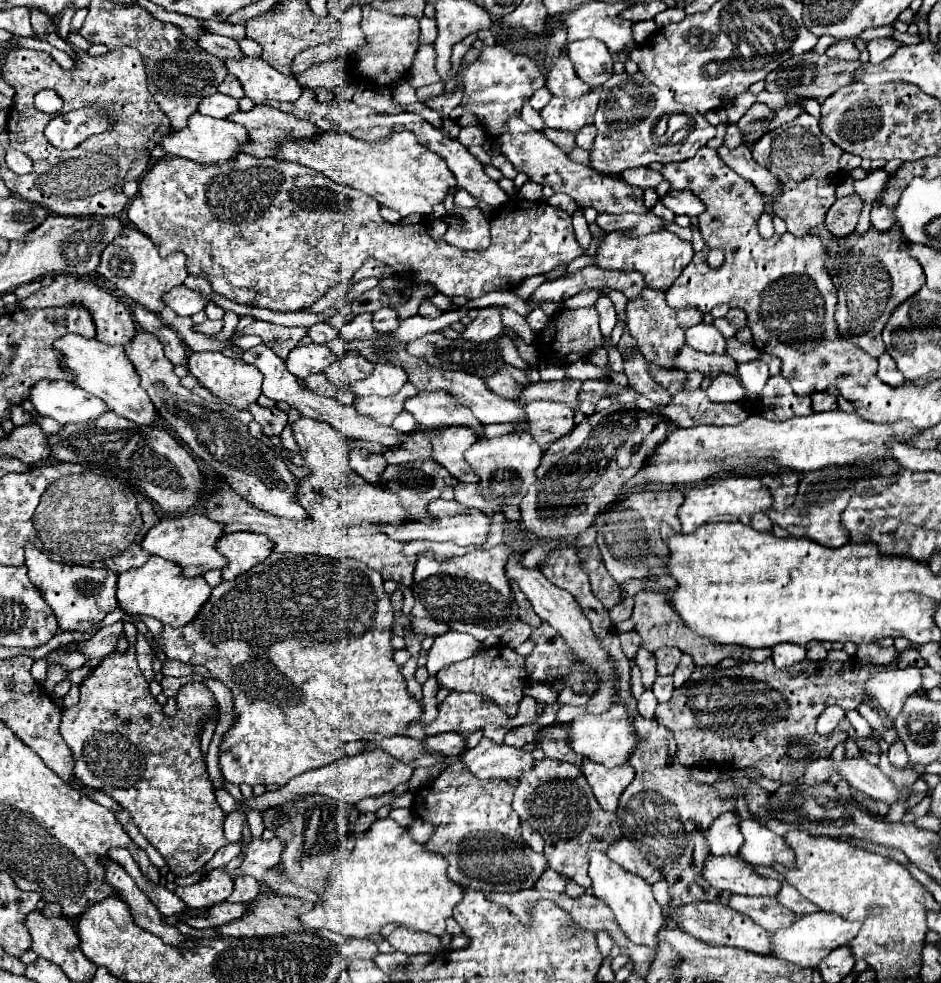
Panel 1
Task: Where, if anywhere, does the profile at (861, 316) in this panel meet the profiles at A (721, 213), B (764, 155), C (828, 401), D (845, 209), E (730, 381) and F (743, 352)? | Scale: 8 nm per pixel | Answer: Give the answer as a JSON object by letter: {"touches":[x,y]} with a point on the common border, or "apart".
{"A":{"touches":[837,301]},"B":{"touches":[816,226]},"C":"apart","D":{"touches":[830,231]},"E":"apart","F":"apart"}

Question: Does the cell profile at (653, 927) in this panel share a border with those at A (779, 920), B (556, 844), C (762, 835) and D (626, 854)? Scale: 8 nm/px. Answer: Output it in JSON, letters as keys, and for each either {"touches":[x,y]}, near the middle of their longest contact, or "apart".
{"A":"apart","B":{"touches":[588,865]},"C":"apart","D":{"touches":[627,870]}}

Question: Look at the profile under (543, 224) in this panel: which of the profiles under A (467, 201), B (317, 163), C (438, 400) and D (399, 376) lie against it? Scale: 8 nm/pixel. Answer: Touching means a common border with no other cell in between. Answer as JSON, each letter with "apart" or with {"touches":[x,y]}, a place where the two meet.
{"A":"apart","B":{"touches":[331,179]},"C":"apart","D":"apart"}

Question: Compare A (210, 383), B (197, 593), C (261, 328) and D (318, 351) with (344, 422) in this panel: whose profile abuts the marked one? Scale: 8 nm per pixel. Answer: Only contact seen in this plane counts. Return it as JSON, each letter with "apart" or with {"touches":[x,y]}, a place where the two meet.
{"A":{"touches":[256,369]},"B":"apart","C":{"touches":[274,352]},"D":{"touches":[291,372]}}

